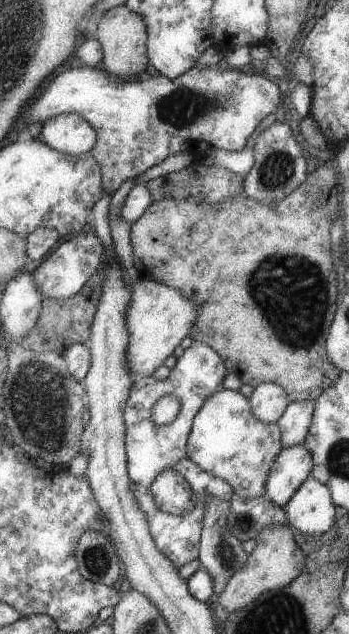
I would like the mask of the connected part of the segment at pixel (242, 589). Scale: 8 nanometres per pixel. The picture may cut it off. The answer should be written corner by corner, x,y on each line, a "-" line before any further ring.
289,525
267,526
256,537
257,546
248,554
245,567
236,571
235,575
229,578
226,588
215,596
215,605
219,605
230,614
254,602
262,593
285,587
291,583
302,572
306,562
304,553
295,543
293,532
294,530

